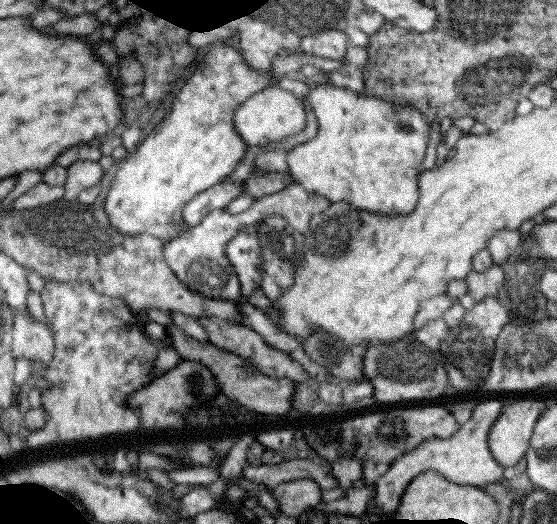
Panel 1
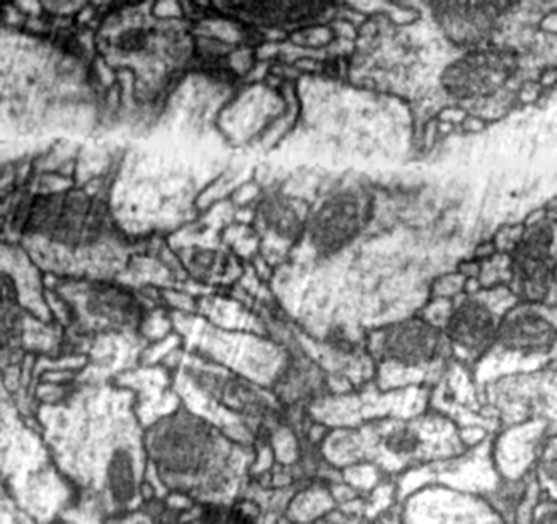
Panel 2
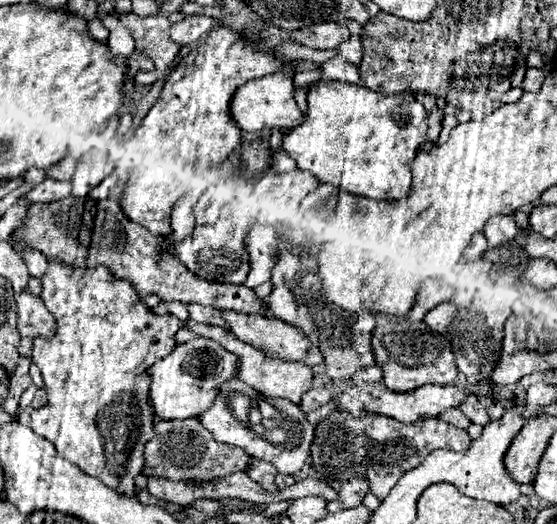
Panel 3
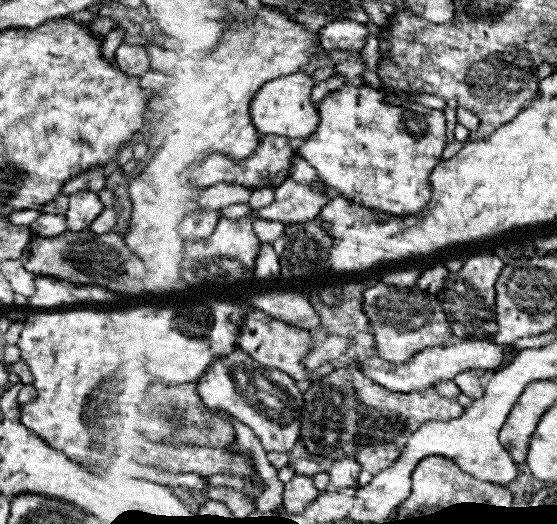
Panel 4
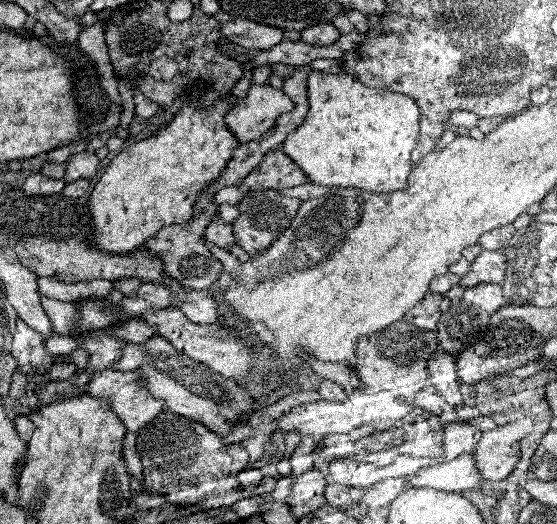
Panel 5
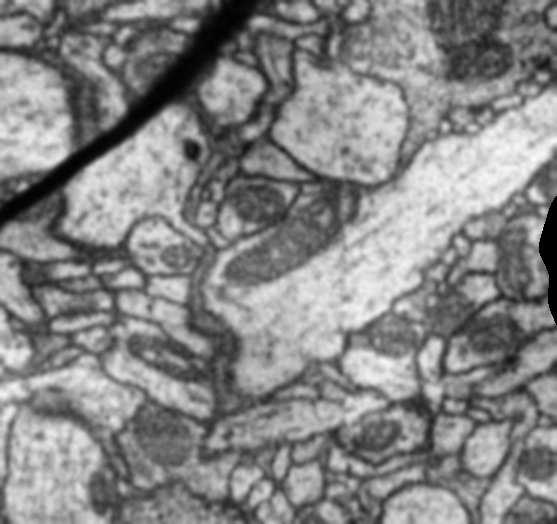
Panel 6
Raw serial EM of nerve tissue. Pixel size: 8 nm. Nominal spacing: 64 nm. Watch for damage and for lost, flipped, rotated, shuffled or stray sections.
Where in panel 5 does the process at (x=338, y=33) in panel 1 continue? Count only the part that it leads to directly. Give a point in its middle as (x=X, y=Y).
(x=324, y=34)

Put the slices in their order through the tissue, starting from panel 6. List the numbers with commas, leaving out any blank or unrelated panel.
6, 5, 2, 1, 3, 4

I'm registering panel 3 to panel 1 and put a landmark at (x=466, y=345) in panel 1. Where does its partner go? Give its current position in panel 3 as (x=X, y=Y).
(x=472, y=329)

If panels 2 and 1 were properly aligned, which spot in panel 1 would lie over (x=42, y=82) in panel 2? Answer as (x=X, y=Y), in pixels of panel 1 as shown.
(x=53, y=90)

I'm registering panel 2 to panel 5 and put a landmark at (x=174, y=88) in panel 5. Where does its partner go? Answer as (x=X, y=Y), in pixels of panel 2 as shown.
(x=164, y=89)

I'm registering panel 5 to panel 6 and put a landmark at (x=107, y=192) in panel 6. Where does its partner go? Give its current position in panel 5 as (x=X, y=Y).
(x=121, y=206)

